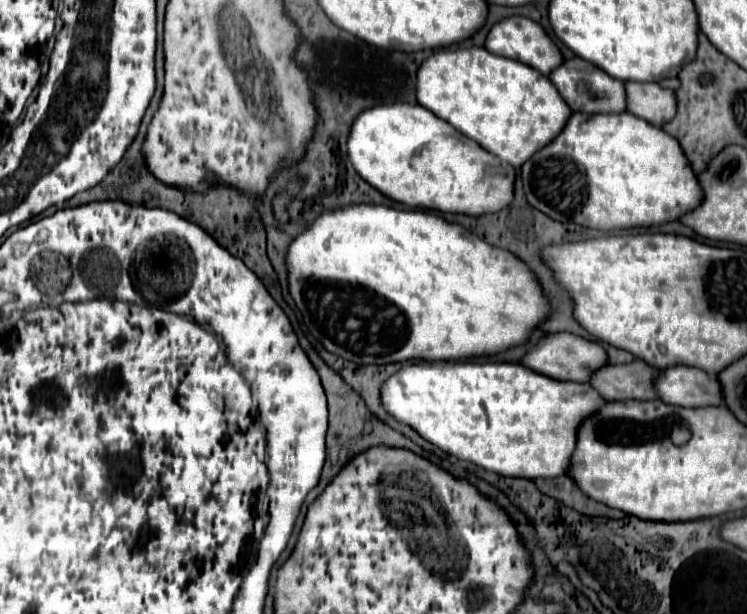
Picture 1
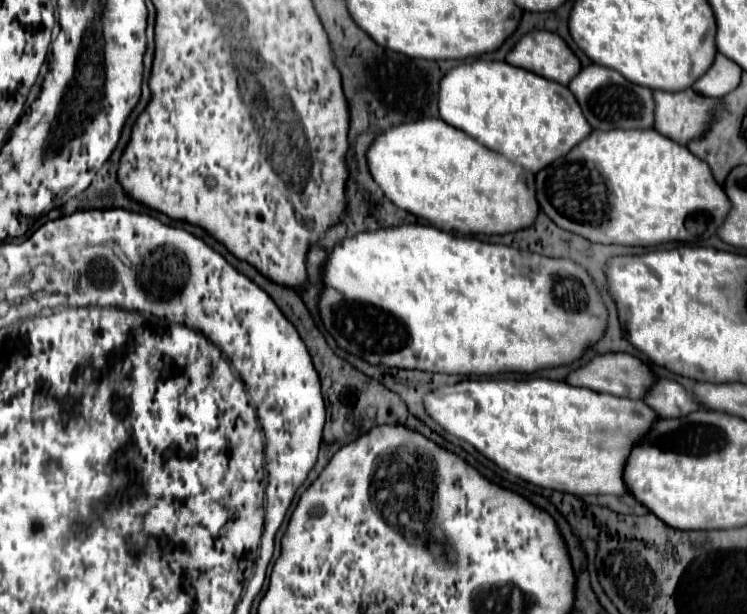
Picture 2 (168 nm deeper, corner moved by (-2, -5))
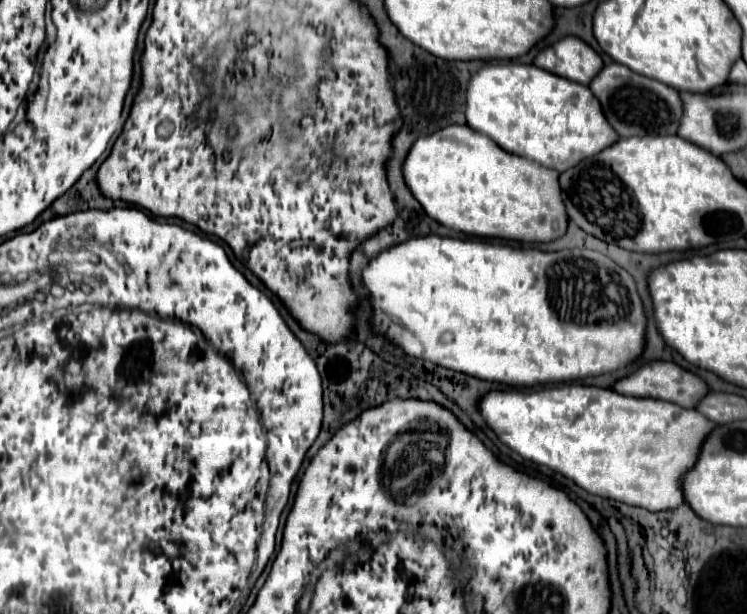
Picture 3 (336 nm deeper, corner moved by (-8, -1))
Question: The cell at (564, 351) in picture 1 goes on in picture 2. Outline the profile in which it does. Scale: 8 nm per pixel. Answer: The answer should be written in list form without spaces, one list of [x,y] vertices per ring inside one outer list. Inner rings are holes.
[[[628,353],[596,355],[586,365],[580,365],[566,377],[568,385],[586,387],[586,389],[592,389],[598,393],[610,393],[610,395],[628,397],[628,399],[642,399],[642,395],[646,393],[644,389],[648,389],[652,385],[652,379],[654,379],[654,375],[650,373],[650,369],[638,357],[632,357]]]

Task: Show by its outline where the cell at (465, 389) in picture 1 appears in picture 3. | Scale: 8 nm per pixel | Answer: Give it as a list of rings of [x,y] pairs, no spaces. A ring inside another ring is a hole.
[[[554,385],[532,393],[490,391],[480,401],[480,411],[500,441],[510,445],[524,459],[548,465],[592,495],[648,511],[668,511],[686,503],[682,495],[682,479],[698,461],[702,439],[706,439],[710,427],[716,425],[696,409],[690,411],[676,403],[656,399],[630,399],[612,389],[586,385]]]

